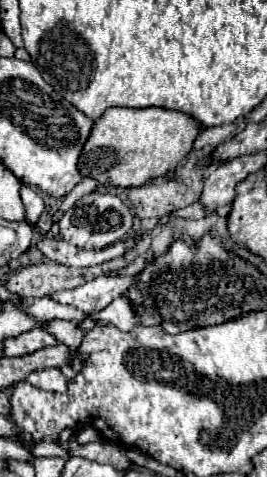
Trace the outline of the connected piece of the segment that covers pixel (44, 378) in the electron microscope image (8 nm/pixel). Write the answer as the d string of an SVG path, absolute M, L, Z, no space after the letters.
M46 368L40 372L32 372L26 382L30 382L32 386L40 388L40 390L48 390L48 392L66 392L68 380L62 376L62 372L58 368Z

